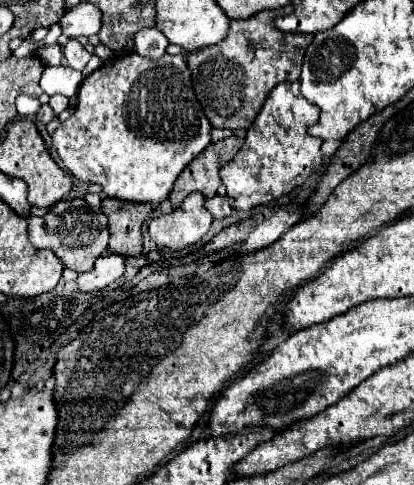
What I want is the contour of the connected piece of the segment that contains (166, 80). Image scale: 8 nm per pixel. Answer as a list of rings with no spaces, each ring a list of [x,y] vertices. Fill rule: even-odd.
[[[128,52],[112,56],[82,80],[76,110],[52,134],[52,144],[72,176],[88,184],[100,184],[104,196],[158,206],[168,198],[178,174],[210,144],[210,130],[212,126],[194,96],[184,54],[146,60]]]

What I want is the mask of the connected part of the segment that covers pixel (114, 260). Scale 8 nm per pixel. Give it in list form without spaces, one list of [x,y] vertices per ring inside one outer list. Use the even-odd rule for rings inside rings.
[[[104,254],[96,260],[96,264],[90,272],[78,274],[78,278],[76,278],[78,292],[82,292],[82,294],[98,292],[98,290],[106,288],[108,284],[112,284],[114,280],[118,280],[122,274],[124,274],[124,258],[118,254]]]

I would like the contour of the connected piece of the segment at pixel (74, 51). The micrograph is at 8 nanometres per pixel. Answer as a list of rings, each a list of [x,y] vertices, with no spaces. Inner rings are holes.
[[[68,40],[68,44],[64,46],[64,58],[70,68],[84,70],[84,66],[90,60],[90,54],[86,52],[86,48],[78,40]]]

